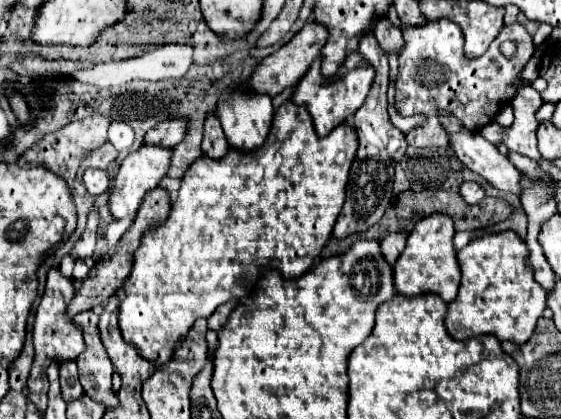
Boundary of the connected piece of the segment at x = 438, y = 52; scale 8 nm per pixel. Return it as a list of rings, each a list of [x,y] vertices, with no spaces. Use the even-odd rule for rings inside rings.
[[[448,20],[426,22],[426,26],[418,26],[416,30],[404,30],[404,26],[402,26],[402,34],[404,34],[406,44],[404,44],[404,50],[400,52],[400,58],[398,58],[400,60],[400,74],[396,80],[396,110],[402,116],[414,116],[414,114],[426,116],[426,122],[422,126],[418,126],[410,134],[406,134],[410,146],[420,146],[420,148],[422,146],[442,146],[442,148],[446,148],[448,138],[444,138],[444,130],[440,130],[440,122],[436,122],[436,110],[448,110],[448,112],[456,114],[464,122],[464,126],[468,126],[468,130],[478,132],[486,124],[494,122],[498,112],[512,102],[512,98],[518,94],[518,90],[522,86],[530,84],[528,80],[522,78],[522,70],[524,70],[526,62],[530,60],[530,56],[534,54],[534,44],[532,44],[532,36],[520,24],[504,26],[504,30],[490,44],[490,48],[480,58],[474,58],[474,60],[464,58],[464,50],[462,50],[464,36],[460,34],[460,28],[454,22],[448,22]],[[504,40],[516,42],[516,52],[512,58],[506,58],[500,52],[500,44]]]

